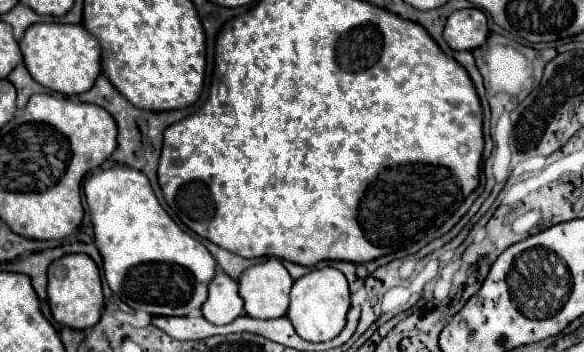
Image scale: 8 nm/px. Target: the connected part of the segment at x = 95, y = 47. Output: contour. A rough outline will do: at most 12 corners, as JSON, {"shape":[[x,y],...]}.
{"shape":[[33,24],[19,46],[29,74],[65,96],[101,74],[81,24]]}

